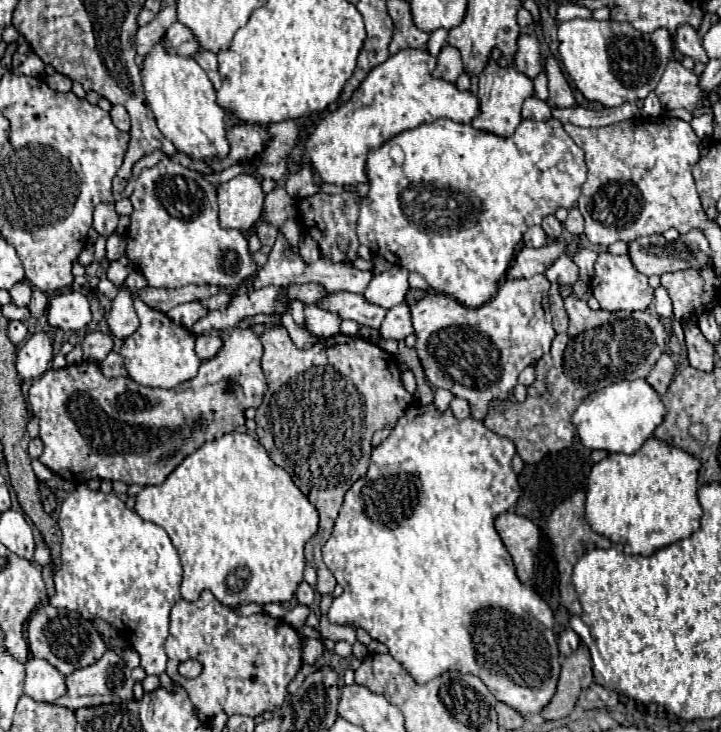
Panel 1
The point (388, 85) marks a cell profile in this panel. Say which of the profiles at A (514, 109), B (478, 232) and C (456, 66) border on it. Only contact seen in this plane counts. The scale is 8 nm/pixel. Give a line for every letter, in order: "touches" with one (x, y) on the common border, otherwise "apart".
A: touches (479, 109)
B: touches (408, 130)
C: touches (440, 77)

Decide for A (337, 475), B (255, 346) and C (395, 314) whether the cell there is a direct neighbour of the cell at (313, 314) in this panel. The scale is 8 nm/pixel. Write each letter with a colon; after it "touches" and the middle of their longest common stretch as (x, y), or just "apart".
A: touches (329, 336)
B: apart
C: apart

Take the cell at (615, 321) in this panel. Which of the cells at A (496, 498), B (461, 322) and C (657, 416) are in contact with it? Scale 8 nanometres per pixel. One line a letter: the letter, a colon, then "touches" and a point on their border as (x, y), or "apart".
A: touches (500, 434)
B: touches (492, 401)
C: touches (596, 391)

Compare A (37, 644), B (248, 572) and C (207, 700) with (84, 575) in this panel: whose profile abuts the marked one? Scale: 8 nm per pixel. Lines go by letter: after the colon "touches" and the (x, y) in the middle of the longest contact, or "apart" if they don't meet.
A: touches (69, 609)
B: touches (172, 544)
C: touches (168, 633)

